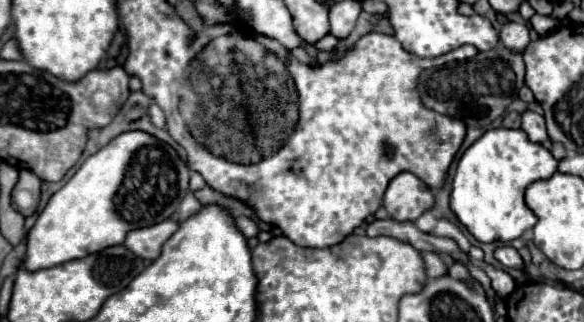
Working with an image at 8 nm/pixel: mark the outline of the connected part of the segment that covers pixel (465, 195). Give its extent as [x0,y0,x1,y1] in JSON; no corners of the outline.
[451,129,557,243]

